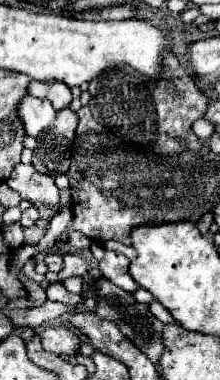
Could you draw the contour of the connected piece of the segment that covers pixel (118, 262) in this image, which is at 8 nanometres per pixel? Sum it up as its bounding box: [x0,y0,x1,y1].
[99,251,139,293]

